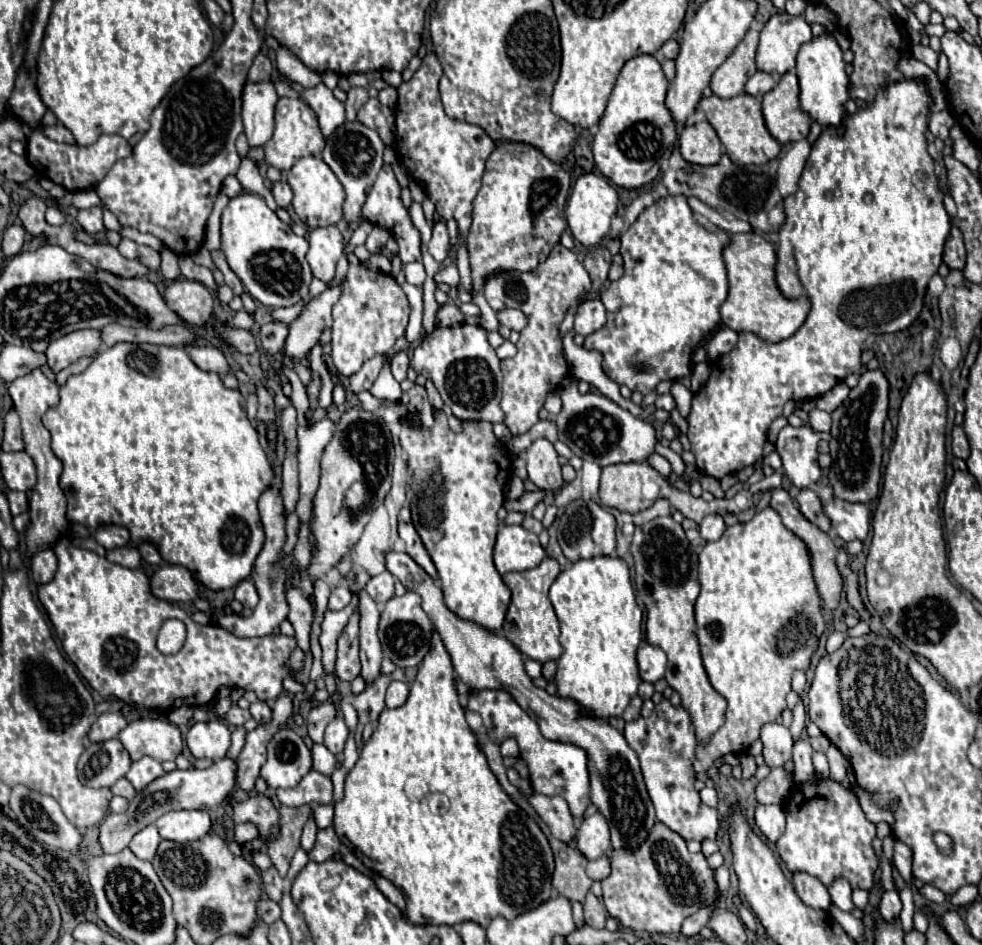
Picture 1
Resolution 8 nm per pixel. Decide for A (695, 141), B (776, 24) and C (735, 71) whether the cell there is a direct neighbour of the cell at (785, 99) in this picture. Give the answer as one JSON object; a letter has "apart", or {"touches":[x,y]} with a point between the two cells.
{"A":"apart","B":{"touches":[786,72]},"C":"apart"}

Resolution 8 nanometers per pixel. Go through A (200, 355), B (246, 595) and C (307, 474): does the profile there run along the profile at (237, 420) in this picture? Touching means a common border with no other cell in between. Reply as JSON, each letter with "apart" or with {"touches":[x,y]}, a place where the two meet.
{"A":{"touches":[198,366]},"B":{"touches":[242,580]},"C":"apart"}

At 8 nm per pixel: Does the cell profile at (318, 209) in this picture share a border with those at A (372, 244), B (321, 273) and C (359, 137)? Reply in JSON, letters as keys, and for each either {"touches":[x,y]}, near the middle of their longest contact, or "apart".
{"A":"apart","B":{"touches":[323,226]},"C":{"touches":[339,181]}}

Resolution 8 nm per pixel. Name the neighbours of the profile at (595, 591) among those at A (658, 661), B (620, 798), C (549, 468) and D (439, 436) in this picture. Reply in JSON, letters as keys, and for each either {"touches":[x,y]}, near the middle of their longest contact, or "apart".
{"A":{"touches":[636,660]},"B":{"touches":[579,708]},"C":"apart","D":"apart"}

